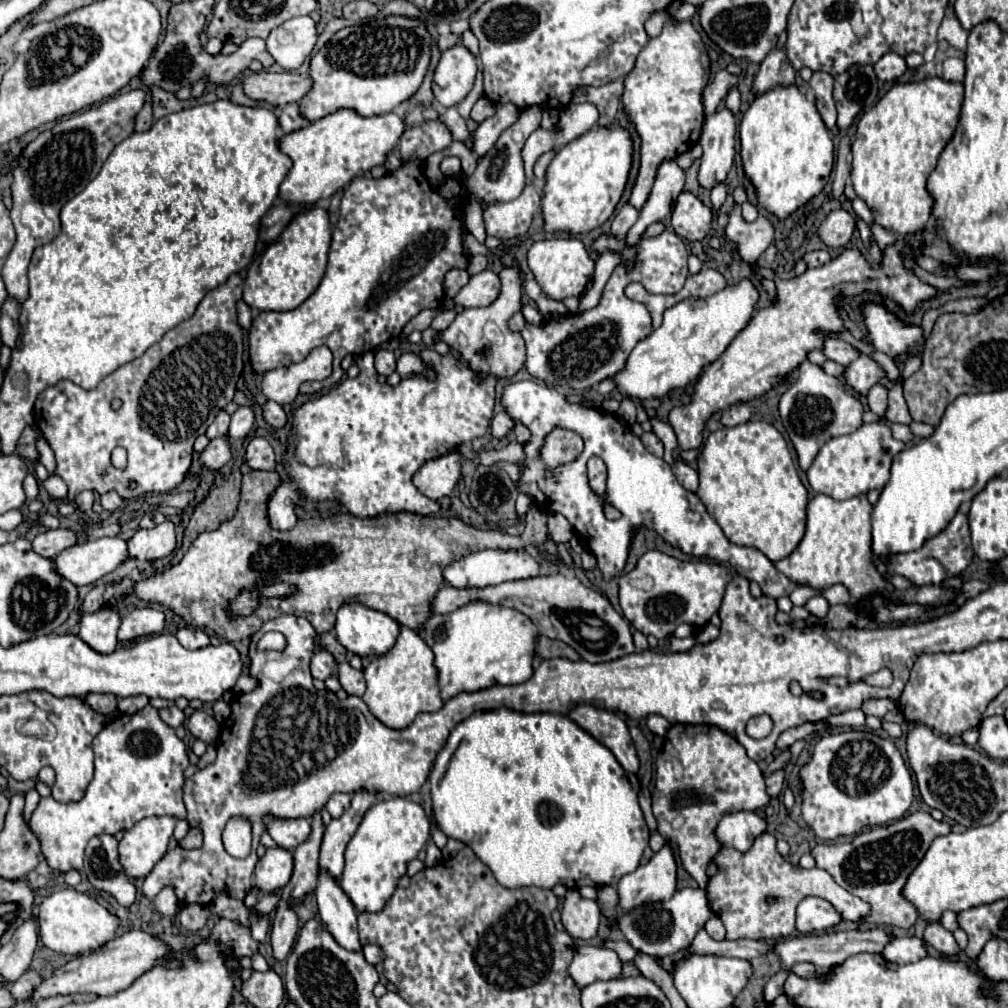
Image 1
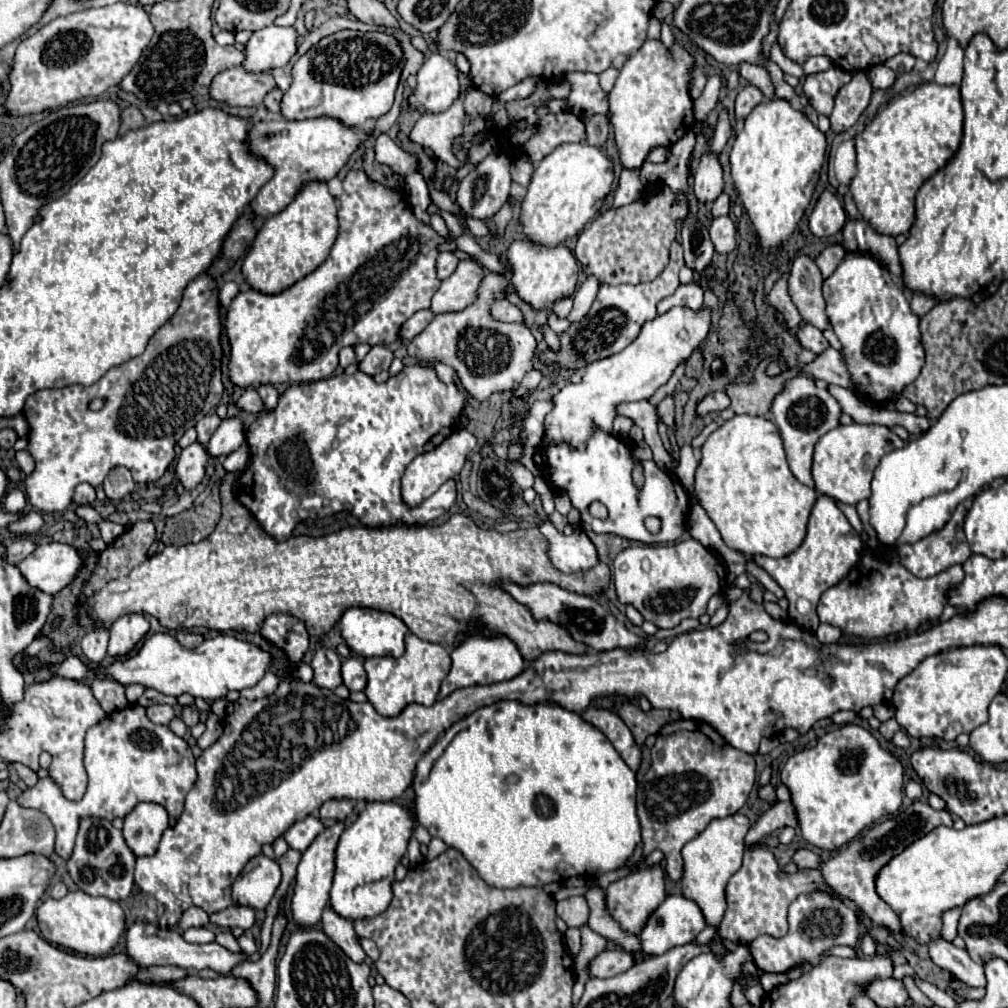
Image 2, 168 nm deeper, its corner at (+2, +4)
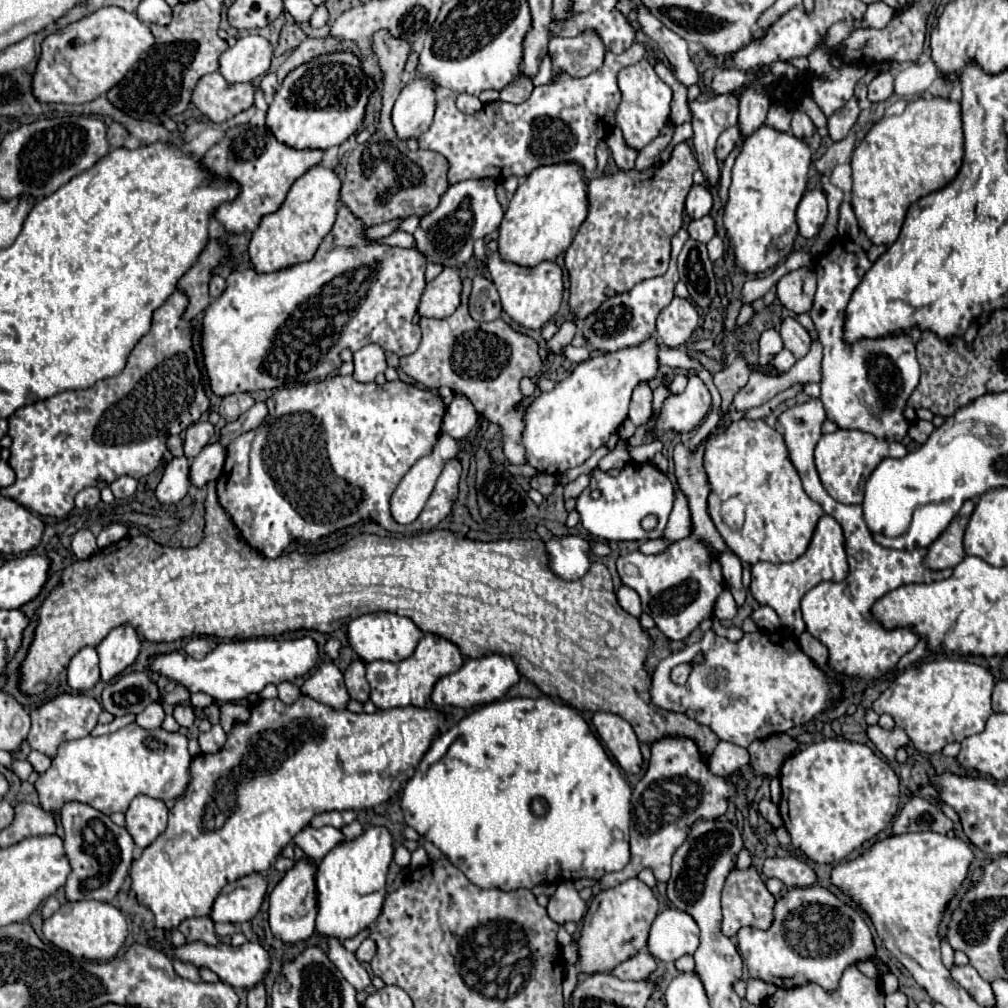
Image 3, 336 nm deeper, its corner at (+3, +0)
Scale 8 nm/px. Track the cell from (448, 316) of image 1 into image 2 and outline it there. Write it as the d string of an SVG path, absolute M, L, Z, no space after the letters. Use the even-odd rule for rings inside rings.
M418 310L412 318L406 320L406 324L400 330L400 336L406 338L406 340L412 340L414 336L418 336L430 324L432 318L434 318L434 314L430 310Z

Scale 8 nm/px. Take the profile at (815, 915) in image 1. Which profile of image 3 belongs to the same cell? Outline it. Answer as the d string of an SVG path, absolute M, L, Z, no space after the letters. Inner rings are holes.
M821 886L789 890L777 900L775 922L767 932L741 928L737 940L751 978L771 982L779 988L817 982L833 990L845 966L875 956L873 936L863 916Z

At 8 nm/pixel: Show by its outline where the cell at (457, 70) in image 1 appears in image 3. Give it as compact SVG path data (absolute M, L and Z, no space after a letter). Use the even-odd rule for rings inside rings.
M415 76L411 84L407 84L395 106L393 106L393 126L397 130L397 136L401 140L409 140L409 138L419 138L433 122L433 116L435 116L435 110L437 110L437 88L433 84L433 80L429 78L421 78L421 76Z

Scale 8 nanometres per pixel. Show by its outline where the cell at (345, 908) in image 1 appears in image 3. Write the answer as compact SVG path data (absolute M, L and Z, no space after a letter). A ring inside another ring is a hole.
M329 936L329 958L337 964L337 968L345 976L345 980L349 984L353 984L357 990L363 990L365 986L371 984L371 978L369 978L367 970L361 966L361 962L357 960L355 952L349 952L343 946L343 942L335 936Z

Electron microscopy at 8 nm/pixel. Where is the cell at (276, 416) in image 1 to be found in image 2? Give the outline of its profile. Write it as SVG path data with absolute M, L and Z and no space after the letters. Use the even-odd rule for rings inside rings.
M254 388L244 390L244 394L236 400L236 408L244 410L244 412L252 412L252 414L258 414L258 412L264 410L262 400L260 400L260 396L258 396L258 392Z

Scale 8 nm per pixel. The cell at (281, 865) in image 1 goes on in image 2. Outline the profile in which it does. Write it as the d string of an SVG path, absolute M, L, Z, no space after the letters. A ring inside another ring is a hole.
M264 854L254 856L232 884L234 904L264 910L270 904L280 878L282 874L276 860L270 860Z

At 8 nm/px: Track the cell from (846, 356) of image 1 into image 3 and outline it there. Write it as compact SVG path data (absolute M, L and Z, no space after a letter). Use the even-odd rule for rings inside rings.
M785 318L781 324L781 338L787 350L795 354L795 358L803 358L809 348L811 348L811 336L807 330L795 320L795 318Z

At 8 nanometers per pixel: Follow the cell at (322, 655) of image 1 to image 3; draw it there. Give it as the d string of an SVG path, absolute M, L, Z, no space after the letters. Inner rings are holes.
M333 662L319 664L309 674L309 678L303 682L301 692L333 708L345 708L349 700L349 694L343 682L343 674Z

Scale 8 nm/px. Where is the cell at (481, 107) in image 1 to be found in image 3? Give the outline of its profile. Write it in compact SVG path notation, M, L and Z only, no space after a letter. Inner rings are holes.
M459 94L457 96L457 108L463 112L463 114L475 114L483 108L481 100L477 96L471 96L471 94Z

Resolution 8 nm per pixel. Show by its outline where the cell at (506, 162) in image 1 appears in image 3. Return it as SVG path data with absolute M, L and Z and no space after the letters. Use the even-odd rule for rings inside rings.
M491 178L465 180L457 182L457 186L449 186L449 190L441 196L441 204L437 206L437 210L423 216L419 228L413 234L419 252L429 262L437 262L443 266L459 266L467 262L473 256L473 242L497 230L505 216L497 200L495 186L497 182Z

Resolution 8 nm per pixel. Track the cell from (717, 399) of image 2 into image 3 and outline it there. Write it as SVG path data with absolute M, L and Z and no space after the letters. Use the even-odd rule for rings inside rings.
M689 376L689 384L687 384L687 388L685 388L683 394L665 398L663 412L661 412L659 418L655 418L657 428L655 428L653 436L661 436L665 430L691 432L691 430L695 430L703 422L703 418L707 416L709 410L711 410L711 392L709 392L709 388L705 386L705 382L699 376Z

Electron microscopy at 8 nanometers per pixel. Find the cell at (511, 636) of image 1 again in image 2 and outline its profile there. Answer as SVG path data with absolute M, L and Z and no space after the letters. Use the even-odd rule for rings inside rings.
M468 634L466 642L454 648L452 652L452 668L446 676L446 682L442 682L440 698L446 698L458 688L466 686L488 686L494 682L504 682L514 676L518 676L524 670L524 660L516 648L514 642L510 642L506 636L494 636L494 638L482 638L478 634Z

